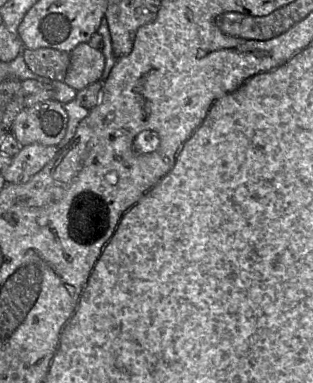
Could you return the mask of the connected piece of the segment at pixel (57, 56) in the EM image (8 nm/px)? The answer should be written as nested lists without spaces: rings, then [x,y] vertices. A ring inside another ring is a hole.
[[[25,48],[23,57],[34,74],[51,81],[63,81],[70,65],[70,53],[53,48]]]

